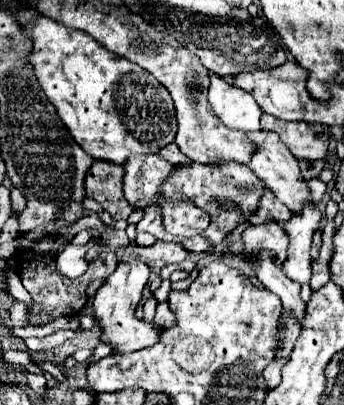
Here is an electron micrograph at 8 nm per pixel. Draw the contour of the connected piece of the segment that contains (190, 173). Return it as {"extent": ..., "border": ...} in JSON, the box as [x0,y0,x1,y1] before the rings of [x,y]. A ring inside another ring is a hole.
{"extent":[168,164,264,244],"border":[[[192,164],[186,168],[176,168],[172,172],[172,184],[168,184],[168,192],[180,192],[180,196],[188,196],[196,206],[204,208],[210,214],[210,226],[202,232],[208,244],[220,244],[232,230],[240,224],[246,224],[252,214],[256,214],[260,206],[260,198],[264,194],[264,182],[242,164],[224,164],[224,168],[208,168],[204,164]],[[220,202],[232,202],[234,208],[228,208]]]}

